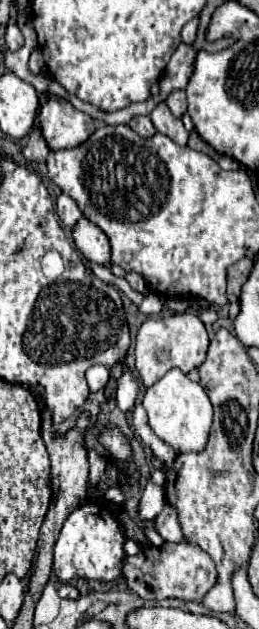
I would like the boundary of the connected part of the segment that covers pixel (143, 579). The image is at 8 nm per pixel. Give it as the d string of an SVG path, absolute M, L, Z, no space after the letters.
M182 541L182 543L164 543L160 547L140 549L138 555L122 561L122 575L130 591L136 591L142 599L184 599L184 601L202 601L208 589L216 583L216 567L210 555L198 545Z

